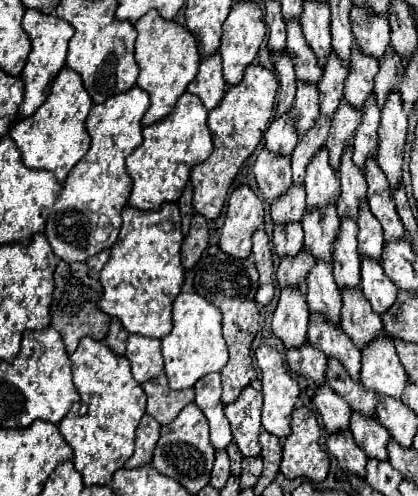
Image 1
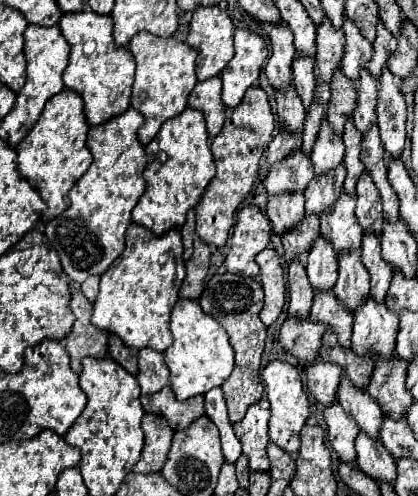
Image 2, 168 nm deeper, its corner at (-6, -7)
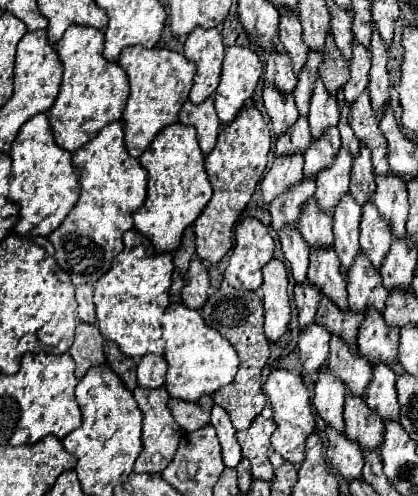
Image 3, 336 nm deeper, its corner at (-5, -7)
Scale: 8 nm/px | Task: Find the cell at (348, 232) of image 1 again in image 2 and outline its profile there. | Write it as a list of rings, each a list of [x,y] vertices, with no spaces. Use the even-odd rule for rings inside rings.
[[[341,191],[335,205],[321,213],[321,233],[337,251],[359,249],[363,229],[355,223],[355,195]]]

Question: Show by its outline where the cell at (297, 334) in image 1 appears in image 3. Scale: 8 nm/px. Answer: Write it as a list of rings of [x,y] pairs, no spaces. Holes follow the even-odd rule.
[[[286,225],[286,227],[282,227],[282,231],[278,235],[280,235],[284,257],[290,263],[294,281],[298,281],[298,283],[306,281],[306,267],[310,263],[310,259],[308,259],[310,247],[306,245],[302,235],[298,233],[298,227],[296,225]]]

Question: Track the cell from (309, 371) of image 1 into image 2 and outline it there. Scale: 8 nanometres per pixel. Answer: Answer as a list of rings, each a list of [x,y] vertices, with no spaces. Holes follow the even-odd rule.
[[[285,319],[281,327],[281,345],[287,353],[295,355],[303,363],[311,363],[321,347],[321,337],[325,333],[325,327],[319,321],[313,319]]]

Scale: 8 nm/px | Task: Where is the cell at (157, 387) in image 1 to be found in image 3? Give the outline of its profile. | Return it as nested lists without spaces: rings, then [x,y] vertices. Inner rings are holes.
[[[170,397],[170,401],[168,401],[168,407],[170,407],[170,413],[174,415],[174,421],[184,431],[196,431],[196,429],[204,427],[206,423],[210,423],[212,405],[214,405],[212,397],[202,397],[196,403],[174,399],[174,397]]]

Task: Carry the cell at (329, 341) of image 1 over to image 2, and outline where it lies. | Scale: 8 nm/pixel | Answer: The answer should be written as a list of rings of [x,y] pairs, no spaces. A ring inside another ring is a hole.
[[[315,291],[315,299],[311,305],[311,319],[325,323],[339,339],[343,347],[351,345],[351,329],[353,315],[351,311],[335,297],[331,291]]]

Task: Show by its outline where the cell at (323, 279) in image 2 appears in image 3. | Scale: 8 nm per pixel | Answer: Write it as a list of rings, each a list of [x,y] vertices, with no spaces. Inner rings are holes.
[[[310,199],[310,203],[306,203],[300,217],[302,219],[298,221],[298,231],[302,233],[302,239],[306,239],[310,247],[316,247],[316,245],[332,247],[334,245],[332,217],[318,209],[316,199]]]

